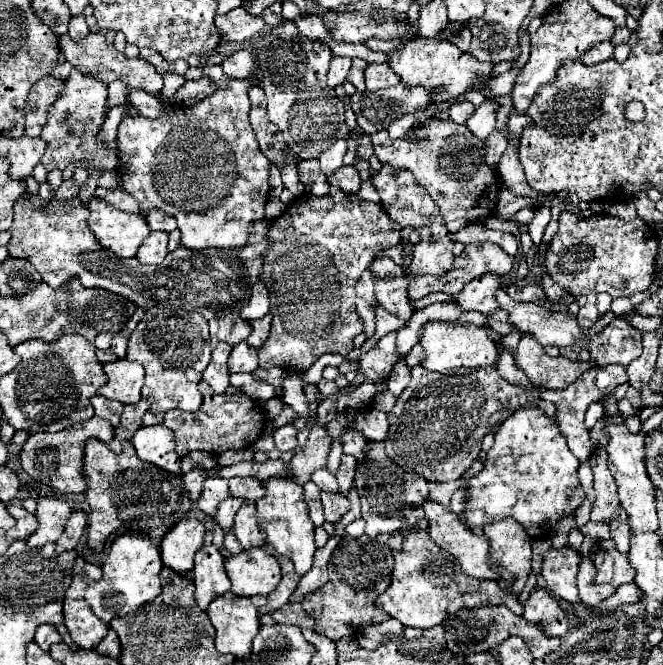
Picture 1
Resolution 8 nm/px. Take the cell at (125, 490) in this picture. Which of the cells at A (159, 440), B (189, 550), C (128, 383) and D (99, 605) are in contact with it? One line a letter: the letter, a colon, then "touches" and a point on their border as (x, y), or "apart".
A: touches (150, 463)
B: touches (173, 527)
C: apart
D: touches (144, 536)

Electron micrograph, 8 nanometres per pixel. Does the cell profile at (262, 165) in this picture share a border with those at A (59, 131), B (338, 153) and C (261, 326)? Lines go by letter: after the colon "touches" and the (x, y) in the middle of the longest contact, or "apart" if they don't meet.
A: touches (119, 157)
B: apart
C: apart

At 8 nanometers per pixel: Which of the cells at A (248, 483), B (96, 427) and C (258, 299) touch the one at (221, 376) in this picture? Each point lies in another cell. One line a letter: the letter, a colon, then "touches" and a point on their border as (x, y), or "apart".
A: apart
B: apart
C: apart

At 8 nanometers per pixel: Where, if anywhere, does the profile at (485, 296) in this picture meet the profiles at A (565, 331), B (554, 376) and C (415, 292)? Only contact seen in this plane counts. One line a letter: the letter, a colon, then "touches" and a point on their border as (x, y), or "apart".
A: touches (496, 297)
B: apart
C: touches (478, 277)

